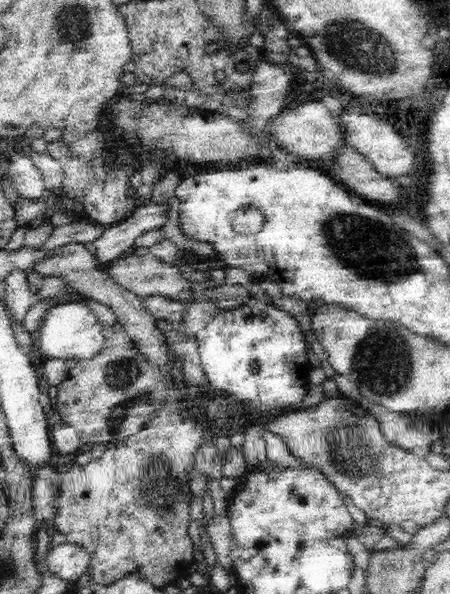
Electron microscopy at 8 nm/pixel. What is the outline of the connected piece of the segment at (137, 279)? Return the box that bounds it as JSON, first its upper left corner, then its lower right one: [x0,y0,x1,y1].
[108,253,194,301]

